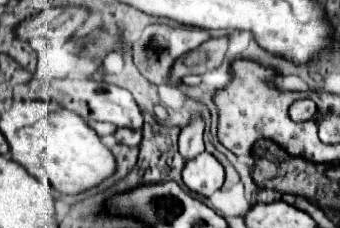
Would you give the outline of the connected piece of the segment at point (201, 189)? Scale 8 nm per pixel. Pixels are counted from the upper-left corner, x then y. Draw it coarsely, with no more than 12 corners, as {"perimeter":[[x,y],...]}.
{"perimeter":[[200,153],[182,171],[184,185],[210,197],[224,183],[224,167]]}

